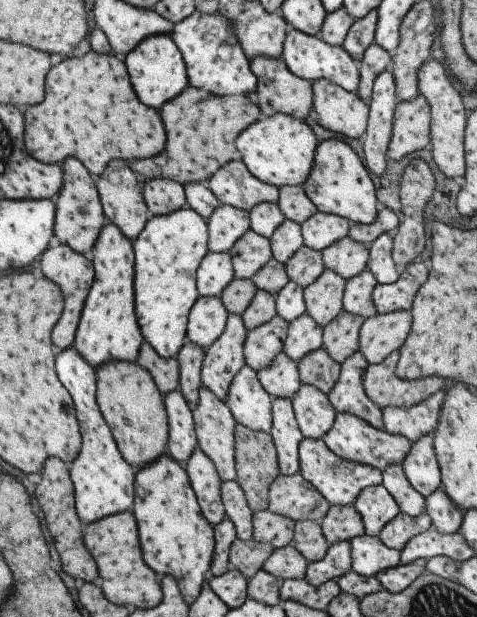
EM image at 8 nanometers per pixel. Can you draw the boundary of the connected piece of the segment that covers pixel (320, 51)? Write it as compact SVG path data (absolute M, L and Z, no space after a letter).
M289 28L280 56L291 73L313 83L318 79L328 79L347 91L357 92L359 87L359 65L345 51L343 45L332 46L325 43L320 36L310 36L302 31Z

